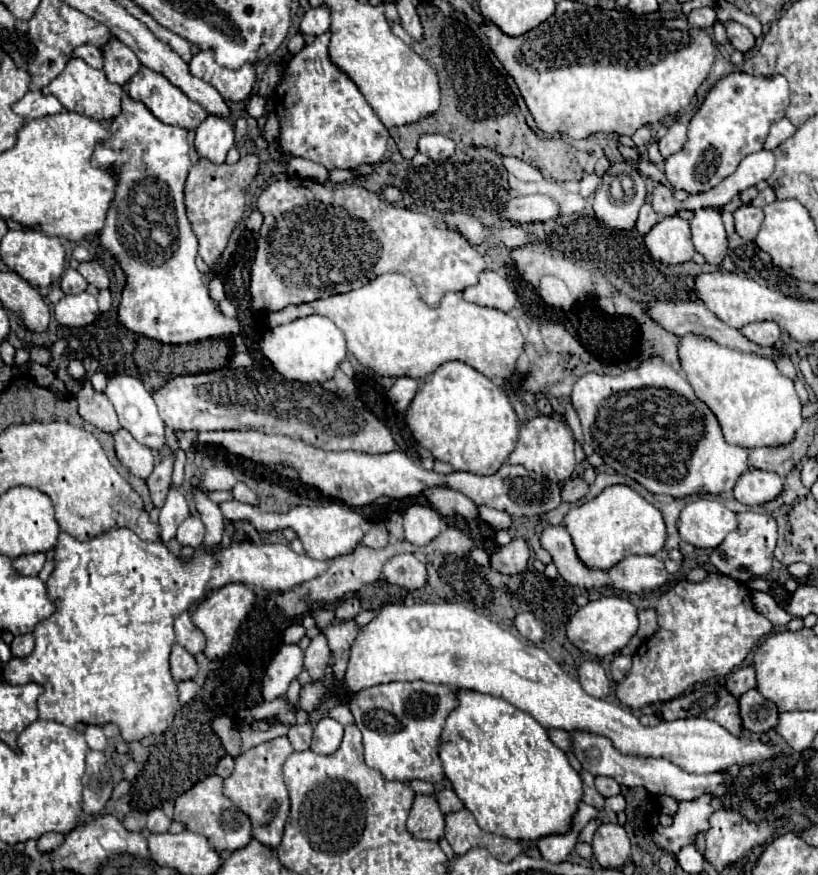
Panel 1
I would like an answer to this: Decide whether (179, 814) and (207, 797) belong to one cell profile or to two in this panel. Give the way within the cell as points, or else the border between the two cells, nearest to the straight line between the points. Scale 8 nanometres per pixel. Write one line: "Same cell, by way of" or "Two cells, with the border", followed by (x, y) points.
Same cell, by way of (198, 799)

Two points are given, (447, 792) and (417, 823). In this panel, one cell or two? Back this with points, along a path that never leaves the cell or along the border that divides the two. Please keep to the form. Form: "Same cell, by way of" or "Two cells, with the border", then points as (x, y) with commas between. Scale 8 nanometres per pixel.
Two cells, with the border (435, 795), (435, 799), (438, 801), (438, 806), (440, 807), (442, 814), (445, 815)

